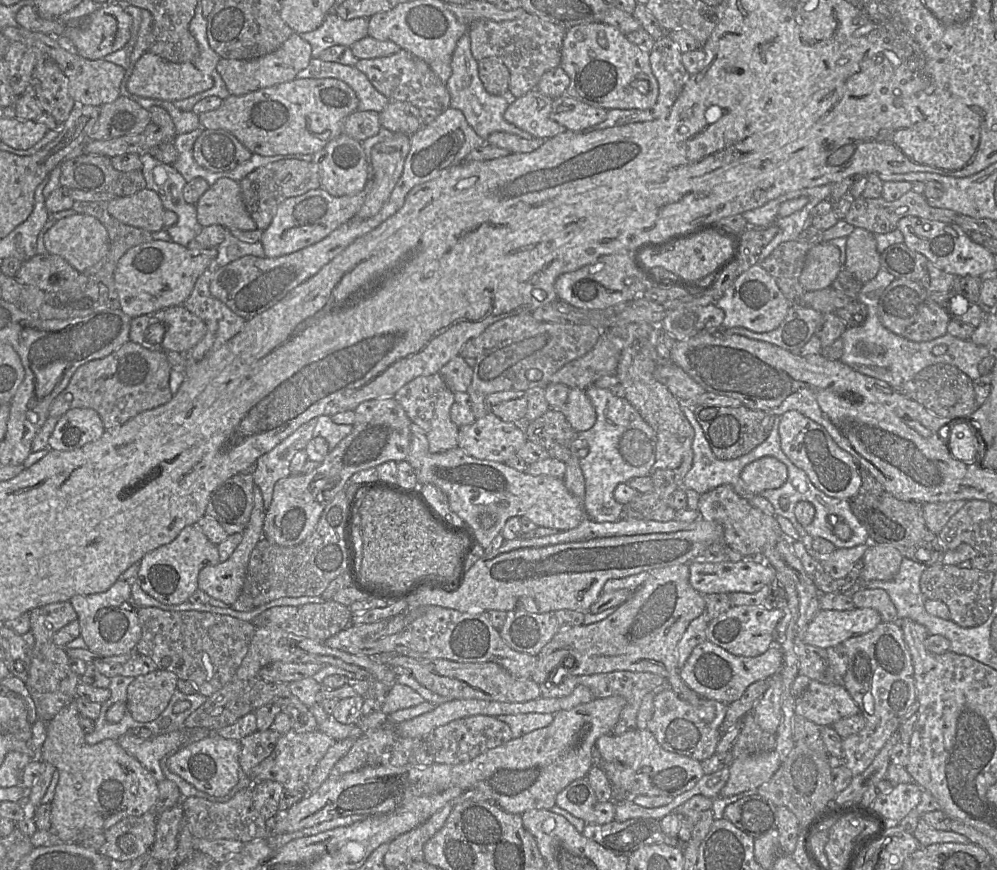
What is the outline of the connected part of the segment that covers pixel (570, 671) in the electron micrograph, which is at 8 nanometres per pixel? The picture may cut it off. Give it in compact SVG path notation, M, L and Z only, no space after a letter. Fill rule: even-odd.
M689 564L649 571L643 584L607 618L589 625L568 627L558 632L537 655L537 665L531 679L540 685L560 675L578 677L614 671L650 672L662 676L665 679L664 687L672 689L682 700L697 704L702 697L682 681L677 666L677 647L680 639L690 622L705 611L704 596L691 586L689 577Z

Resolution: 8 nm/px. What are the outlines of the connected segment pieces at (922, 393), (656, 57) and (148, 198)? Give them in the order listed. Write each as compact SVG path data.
M947 363L925 367L903 386L900 393L917 401L938 417L970 417L980 407L976 401L973 380L957 367Z
M669 35L655 41L650 51L652 73L659 85L657 102L651 112L655 119L669 115L690 74L682 63L679 46Z
M147 188L130 196L116 197L107 203L107 209L111 216L126 225L151 233L165 228L162 201L155 191Z

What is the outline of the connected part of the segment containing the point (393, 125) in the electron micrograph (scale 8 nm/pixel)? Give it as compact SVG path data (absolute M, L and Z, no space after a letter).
M390 101L379 113L381 126L411 136L425 126L419 109L407 102Z

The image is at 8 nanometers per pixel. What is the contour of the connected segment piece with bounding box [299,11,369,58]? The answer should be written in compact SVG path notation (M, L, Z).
M330 11L323 23L313 31L299 34L310 43L312 58L335 45L351 47L355 42L368 36L369 18L354 18L344 20L334 11Z

